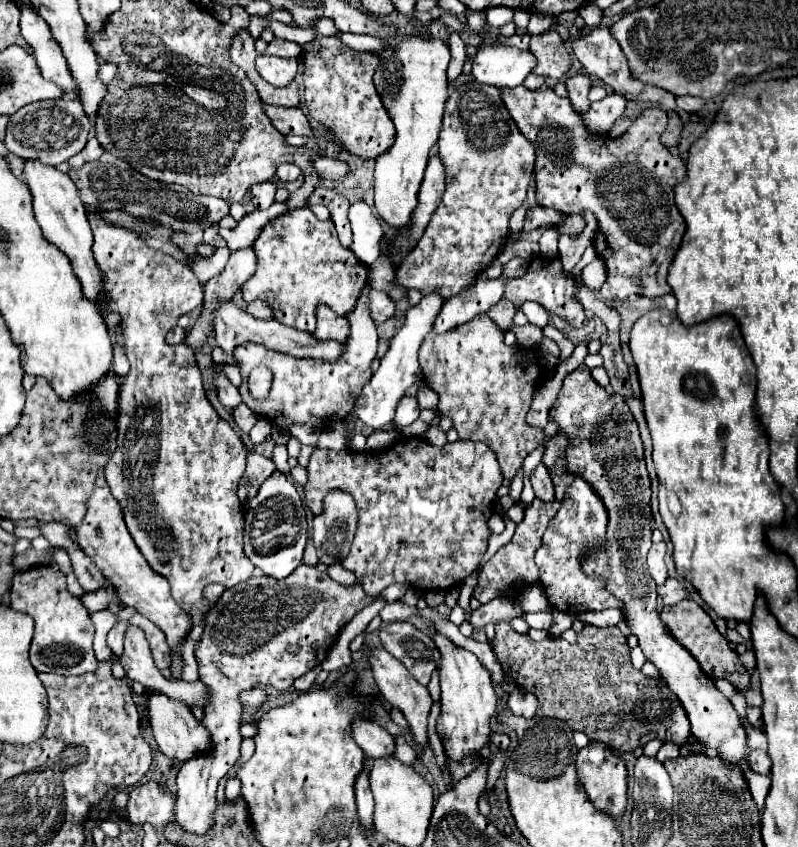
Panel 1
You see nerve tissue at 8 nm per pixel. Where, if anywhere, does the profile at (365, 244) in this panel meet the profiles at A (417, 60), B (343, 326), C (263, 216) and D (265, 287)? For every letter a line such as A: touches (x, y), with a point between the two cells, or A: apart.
A: touches (377, 215)
B: apart
C: apart
D: touches (358, 259)

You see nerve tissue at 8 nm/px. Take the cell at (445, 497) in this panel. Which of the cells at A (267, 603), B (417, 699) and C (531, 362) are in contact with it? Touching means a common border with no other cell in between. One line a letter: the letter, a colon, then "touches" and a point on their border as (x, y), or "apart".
A: touches (365, 592)
B: apart
C: touches (492, 452)

